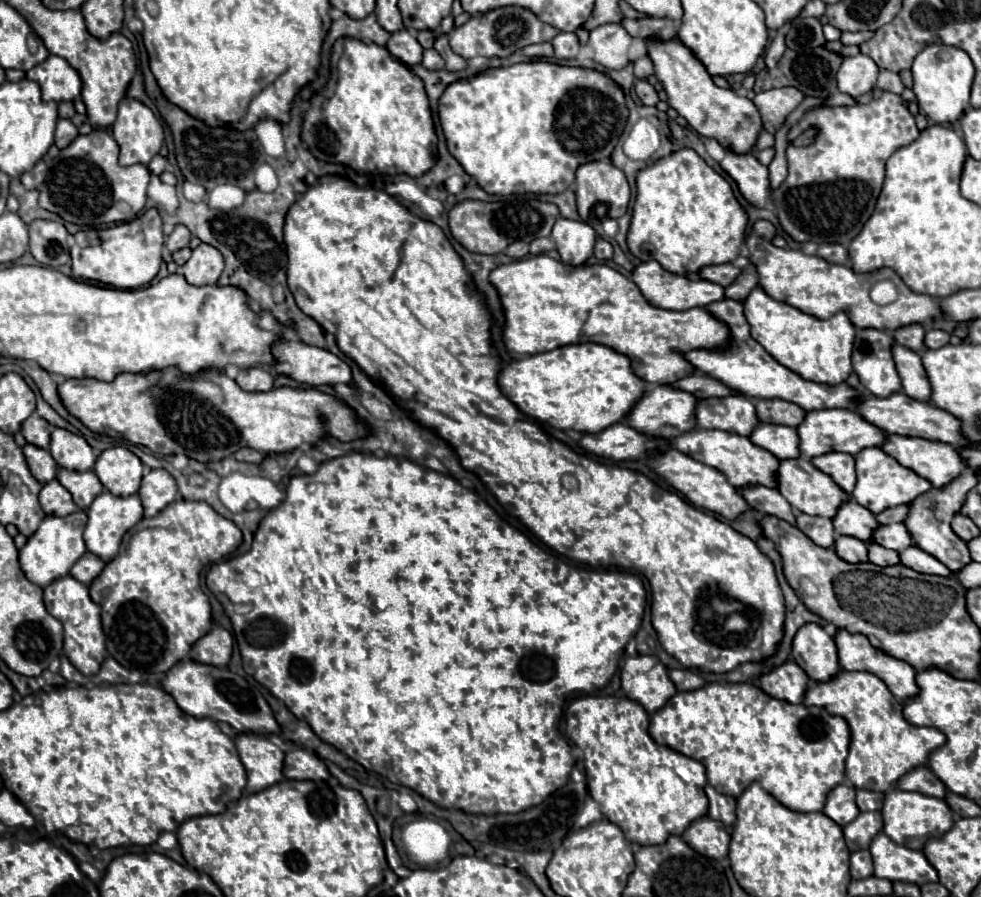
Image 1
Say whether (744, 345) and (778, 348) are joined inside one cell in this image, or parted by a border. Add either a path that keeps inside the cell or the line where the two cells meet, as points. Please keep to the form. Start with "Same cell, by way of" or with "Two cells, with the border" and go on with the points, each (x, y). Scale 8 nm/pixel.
Two cells, with the border (746, 318), (748, 325), (750, 325), (750, 337), (760, 343), (780, 365), (787, 367), (790, 371), (794, 371)

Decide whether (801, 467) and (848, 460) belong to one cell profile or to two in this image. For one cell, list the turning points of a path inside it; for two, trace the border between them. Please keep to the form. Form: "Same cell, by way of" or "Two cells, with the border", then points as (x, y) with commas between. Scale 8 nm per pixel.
Two cells, with the border (812, 460), (814, 467), (817, 467), (828, 477), (831, 477), (835, 486), (838, 486), (839, 490), (844, 491), (849, 496)

